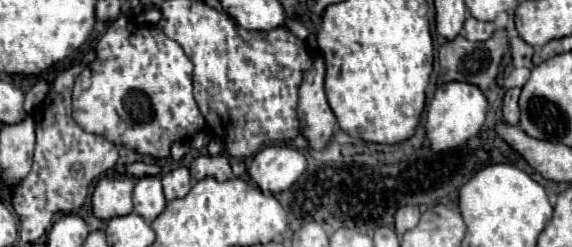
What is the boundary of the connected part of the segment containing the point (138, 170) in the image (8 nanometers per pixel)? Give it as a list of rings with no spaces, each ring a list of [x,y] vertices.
[[[131,163],[131,165],[127,165],[127,171],[135,177],[145,177],[145,175],[159,175],[161,167],[159,165],[147,165],[147,163]]]

